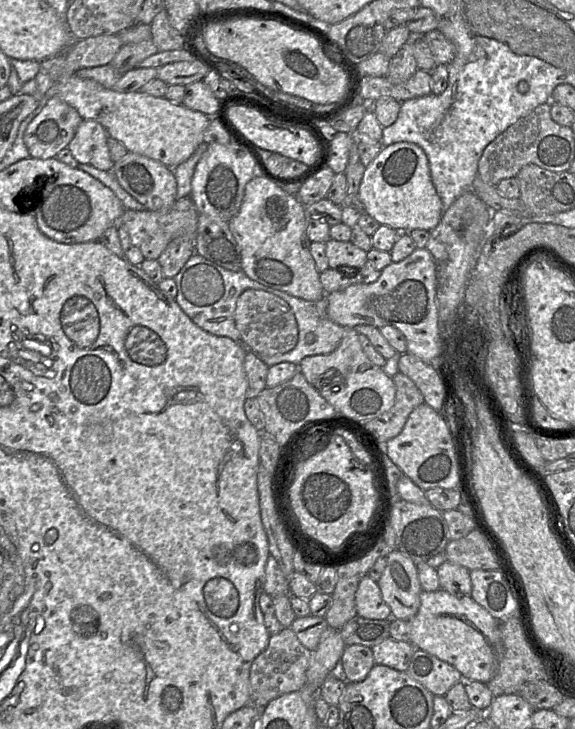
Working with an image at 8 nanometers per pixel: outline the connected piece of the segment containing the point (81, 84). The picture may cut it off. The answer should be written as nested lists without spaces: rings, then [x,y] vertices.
[[[75,74],[54,82],[46,93],[46,100],[54,95],[75,108],[84,120],[100,123],[108,136],[120,141],[128,152],[159,161],[170,169],[195,152],[203,142],[204,132],[212,118],[183,104],[174,104],[165,97],[154,97],[140,91],[118,92]]]

